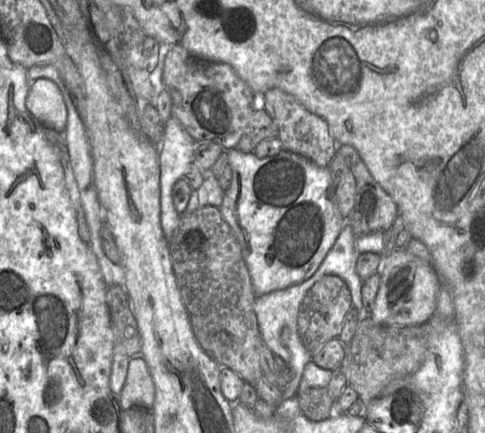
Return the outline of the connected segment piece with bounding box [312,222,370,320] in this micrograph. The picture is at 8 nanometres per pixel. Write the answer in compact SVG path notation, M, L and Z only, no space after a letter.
M346 222L334 245L329 250L318 272L313 274L312 283L316 283L323 275L340 276L347 284L351 297L352 308L360 312L360 320L370 317L362 302L362 280L356 271L356 261L359 253L355 250L356 236L351 226Z

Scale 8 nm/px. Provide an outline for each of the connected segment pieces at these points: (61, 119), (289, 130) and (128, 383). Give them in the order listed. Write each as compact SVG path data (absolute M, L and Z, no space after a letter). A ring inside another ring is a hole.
M39 78L31 83L26 107L40 124L64 133L67 125L67 107L58 86L50 79Z
M279 88L269 89L260 95L259 105L278 127L277 138L280 139L284 150L299 154L318 166L329 166L338 149L338 143L332 137L324 119L307 110L294 96Z
M142 356L130 357L124 387L119 395L122 409L152 408L155 384L148 363Z

